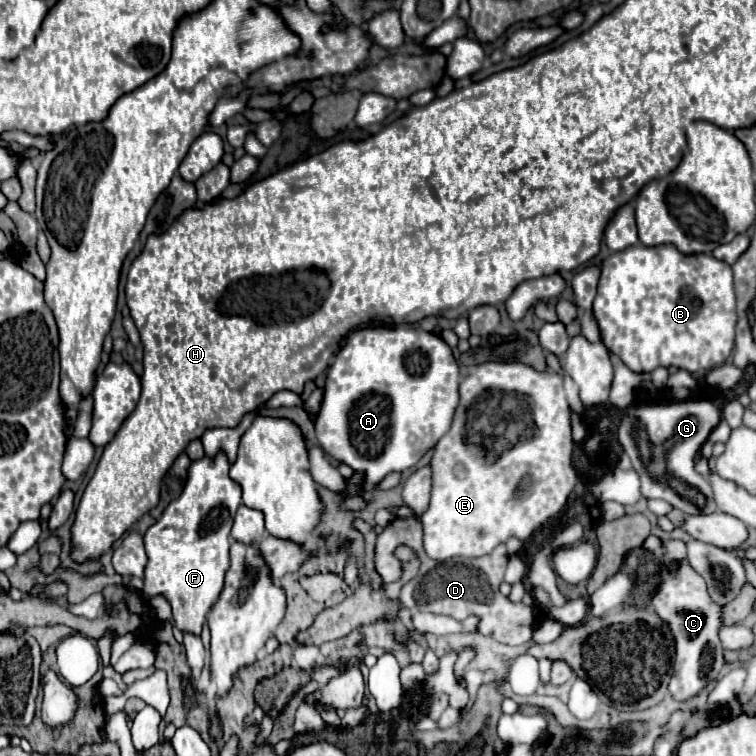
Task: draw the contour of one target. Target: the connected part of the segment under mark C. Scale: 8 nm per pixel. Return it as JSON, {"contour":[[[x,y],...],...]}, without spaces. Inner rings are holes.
{"contour":[[[679,540],[665,544],[661,564],[661,586],[655,592],[651,606],[657,612],[657,616],[671,626],[677,644],[677,660],[669,692],[679,702],[695,698],[709,682],[717,678],[717,674],[723,668],[723,646],[717,636],[721,628],[721,606],[713,604],[713,600],[709,598],[703,578],[689,566],[685,558],[685,546]],[[673,560],[679,562],[679,568],[675,572],[669,572],[665,562]]]}

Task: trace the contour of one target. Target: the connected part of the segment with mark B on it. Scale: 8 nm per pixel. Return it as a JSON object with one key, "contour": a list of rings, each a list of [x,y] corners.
{"contour":[[[635,244],[603,260],[597,296],[593,300],[593,316],[601,332],[601,342],[611,354],[619,356],[629,370],[653,372],[657,366],[677,366],[705,374],[721,366],[733,350],[737,314],[731,266],[711,254],[683,254],[671,244],[651,248]]]}

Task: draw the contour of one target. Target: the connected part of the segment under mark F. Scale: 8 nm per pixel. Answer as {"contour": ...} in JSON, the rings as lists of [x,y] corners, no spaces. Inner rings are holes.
{"contour":[[[223,452],[215,458],[201,458],[189,466],[187,484],[163,516],[145,532],[147,566],[143,576],[143,594],[147,598],[163,596],[171,604],[175,626],[185,634],[201,634],[209,610],[223,590],[223,578],[229,568],[229,532],[233,516],[241,504],[241,490],[229,478],[229,462]]]}

